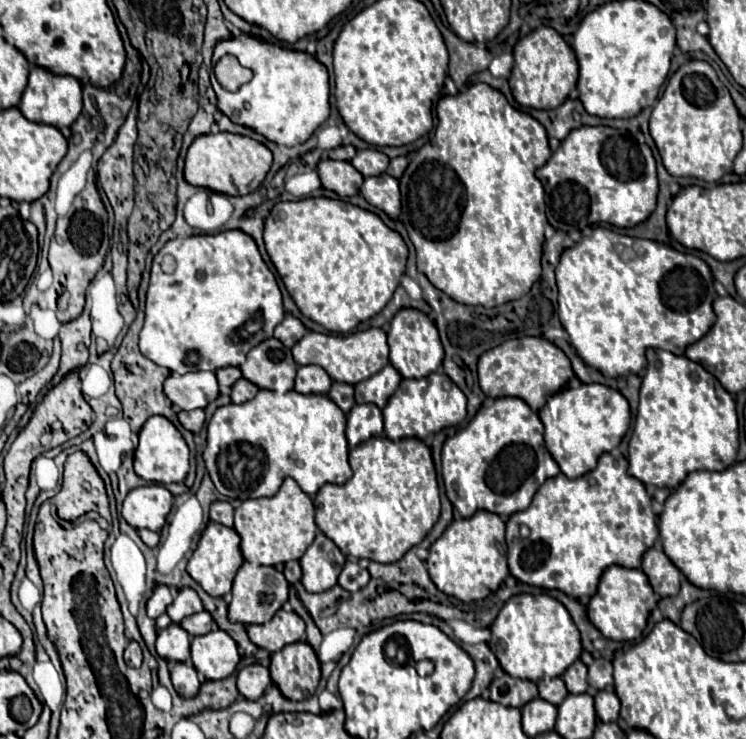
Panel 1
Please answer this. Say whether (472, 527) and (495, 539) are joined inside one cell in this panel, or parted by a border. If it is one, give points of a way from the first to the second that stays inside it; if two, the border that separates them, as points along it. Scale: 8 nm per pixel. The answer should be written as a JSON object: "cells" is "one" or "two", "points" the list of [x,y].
{"cells":"one","points":[[485,530]]}

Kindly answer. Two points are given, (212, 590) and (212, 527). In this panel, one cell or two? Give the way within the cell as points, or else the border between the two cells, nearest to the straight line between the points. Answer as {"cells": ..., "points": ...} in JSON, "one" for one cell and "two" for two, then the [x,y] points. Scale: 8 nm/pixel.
{"cells":"one","points":[[218,590],[226,557]]}

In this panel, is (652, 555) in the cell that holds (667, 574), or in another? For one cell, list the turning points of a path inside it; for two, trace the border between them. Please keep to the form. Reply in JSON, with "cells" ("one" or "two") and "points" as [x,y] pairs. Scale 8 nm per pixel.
{"cells":"one","points":[[659,566]]}

